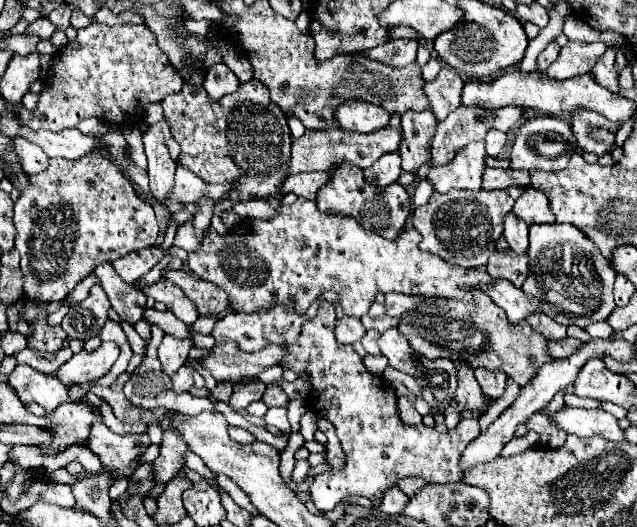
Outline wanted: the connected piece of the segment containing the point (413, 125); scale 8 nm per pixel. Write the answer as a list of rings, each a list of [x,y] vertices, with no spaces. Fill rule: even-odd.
[[[409,110],[401,116],[403,140],[399,154],[403,158],[403,170],[417,172],[423,164],[431,160],[429,148],[435,136],[435,126],[437,126],[437,118],[429,110],[423,112]]]

